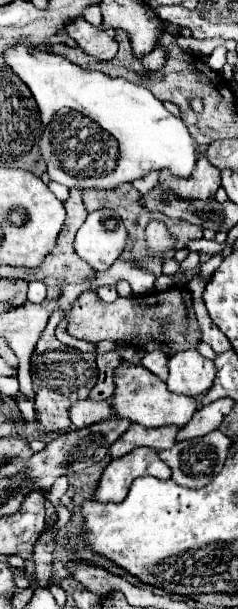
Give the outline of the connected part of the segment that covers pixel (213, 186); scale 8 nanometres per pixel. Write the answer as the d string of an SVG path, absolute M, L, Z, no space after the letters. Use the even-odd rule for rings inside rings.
M198 154L196 168L188 178L176 178L170 172L162 172L160 182L168 190L174 190L180 198L208 200L214 198L216 190L220 188L220 170L214 168L204 154Z

